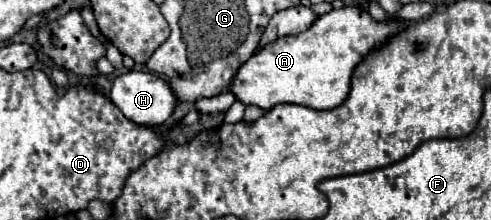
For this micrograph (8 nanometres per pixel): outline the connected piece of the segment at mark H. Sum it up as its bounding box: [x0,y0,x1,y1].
[110,70,176,126]

